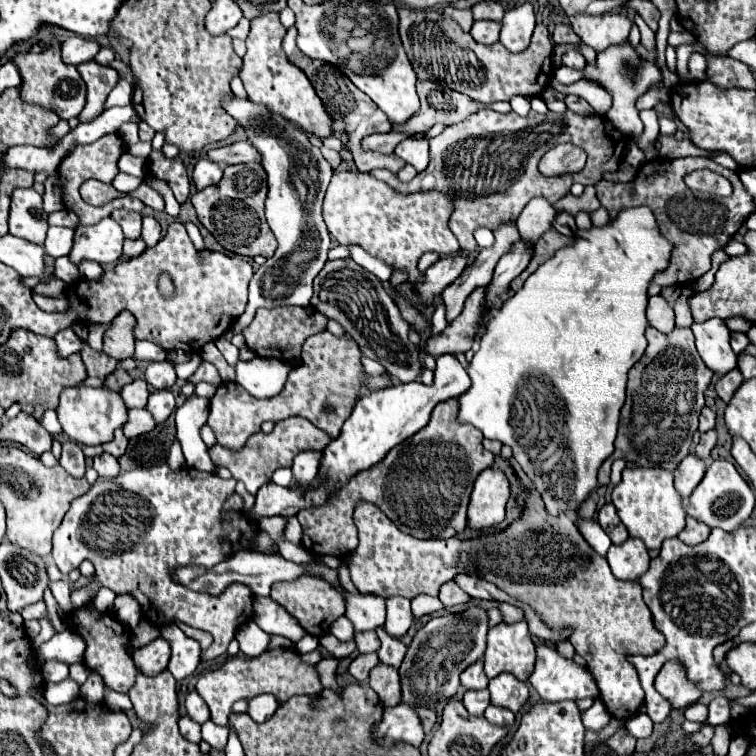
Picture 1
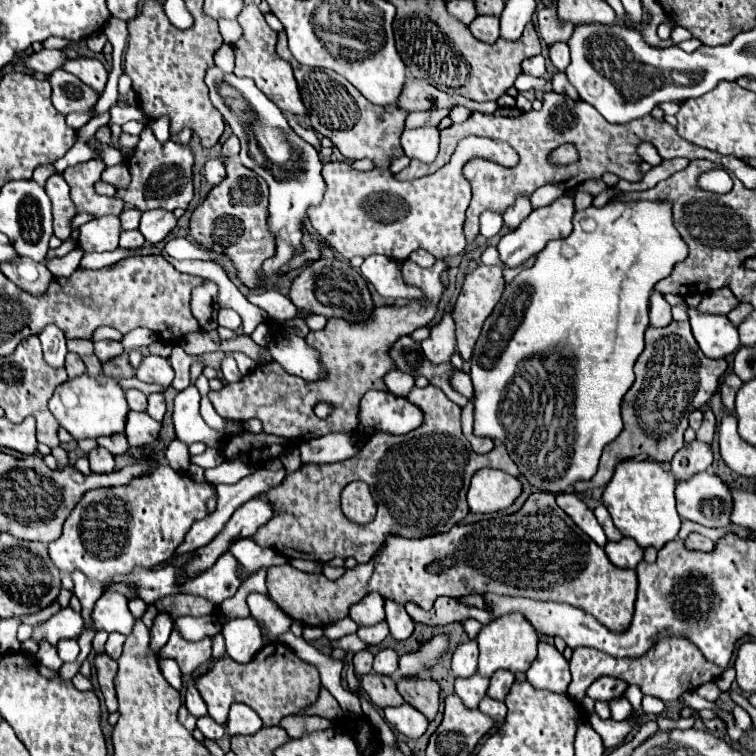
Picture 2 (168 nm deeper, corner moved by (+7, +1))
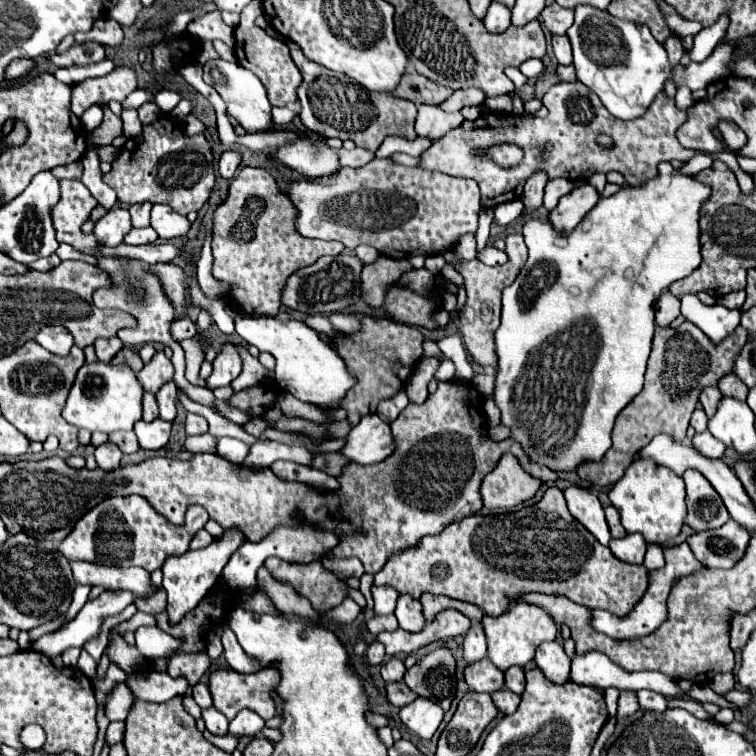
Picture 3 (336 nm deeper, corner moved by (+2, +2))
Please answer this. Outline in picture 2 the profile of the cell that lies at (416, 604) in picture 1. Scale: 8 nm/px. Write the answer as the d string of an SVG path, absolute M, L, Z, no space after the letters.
M440 596L436 598L432 610L422 610L420 606L416 606L414 602L406 604L406 612L410 614L410 618L414 622L420 624L428 624L428 626L438 626L438 624L450 624L450 622L458 622L458 620L466 620L466 618L474 618L480 624L488 624L492 620L492 616L486 610L480 608L472 608L466 606L462 602L458 602L456 598L448 598L448 596Z

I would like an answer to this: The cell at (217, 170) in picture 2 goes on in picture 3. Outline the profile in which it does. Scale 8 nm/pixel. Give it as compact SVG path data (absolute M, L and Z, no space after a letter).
M225 151L225 153L221 153L219 163L217 163L219 175L221 175L223 179L231 179L231 177L235 175L239 163L241 163L241 155L239 155L237 151Z

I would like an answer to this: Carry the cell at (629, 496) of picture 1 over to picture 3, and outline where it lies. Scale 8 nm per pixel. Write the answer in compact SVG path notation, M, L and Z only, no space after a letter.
M635 459L621 477L621 481L617 481L609 491L609 499L619 511L625 531L641 533L647 543L663 545L667 541L673 541L681 533L681 527L685 523L687 507L683 479L649 459Z

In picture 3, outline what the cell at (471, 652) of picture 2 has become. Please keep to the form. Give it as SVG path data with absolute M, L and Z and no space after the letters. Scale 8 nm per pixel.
M475 623L469 629L469 633L465 635L465 641L463 641L463 657L465 657L465 663L471 665L473 661L481 661L485 655L487 655L485 633L483 633L481 625Z

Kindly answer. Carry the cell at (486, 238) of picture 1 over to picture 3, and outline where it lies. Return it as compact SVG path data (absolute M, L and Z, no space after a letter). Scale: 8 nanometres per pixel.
M517 199L517 201L509 201L509 203L501 203L501 205L497 205L497 207L493 209L493 221L495 221L497 225L509 225L509 223L513 223L521 213L523 213L523 205L521 205L519 199Z

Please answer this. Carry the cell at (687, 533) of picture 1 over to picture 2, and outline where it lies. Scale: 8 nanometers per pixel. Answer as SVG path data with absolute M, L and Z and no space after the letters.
M690 534L686 540L684 540L684 544L686 544L686 548L688 550L714 550L714 542L712 540L708 540L708 538L704 538L702 534Z

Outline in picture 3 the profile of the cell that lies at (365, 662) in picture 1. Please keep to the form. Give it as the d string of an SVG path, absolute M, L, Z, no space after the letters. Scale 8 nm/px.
M373 641L369 647L367 647L367 661L369 665L381 665L385 661L385 647L377 641Z

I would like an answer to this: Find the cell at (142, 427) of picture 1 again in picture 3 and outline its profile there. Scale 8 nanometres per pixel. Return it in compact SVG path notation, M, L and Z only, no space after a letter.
M155 419L151 423L137 421L135 423L135 435L139 439L141 449L161 449L167 445L171 435L171 423L163 419Z

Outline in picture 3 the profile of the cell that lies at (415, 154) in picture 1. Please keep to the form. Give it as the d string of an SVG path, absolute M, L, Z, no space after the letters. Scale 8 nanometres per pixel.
M421 105L417 121L415 121L415 133L419 137L437 141L443 135L447 135L453 127L457 127L461 121L463 121L463 115L459 111L457 113L443 113L439 107Z

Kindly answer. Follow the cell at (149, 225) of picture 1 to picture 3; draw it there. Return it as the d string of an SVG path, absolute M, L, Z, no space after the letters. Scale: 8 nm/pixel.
M153 205L151 209L151 227L157 231L159 239L163 241L187 235L189 225L191 225L189 219L169 209L169 205Z

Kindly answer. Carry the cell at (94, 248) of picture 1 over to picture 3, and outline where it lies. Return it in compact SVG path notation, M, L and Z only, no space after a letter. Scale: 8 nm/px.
M113 207L103 219L95 223L93 235L101 245L117 247L123 241L123 237L131 231L131 227L133 225L129 219L129 211L123 207Z

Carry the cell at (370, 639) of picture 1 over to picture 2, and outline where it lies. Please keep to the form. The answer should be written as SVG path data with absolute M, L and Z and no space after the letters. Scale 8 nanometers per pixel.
M380 622L380 624L374 624L374 626L362 626L362 628L358 628L356 634L360 638L364 638L366 644L380 644L388 636L388 624Z

